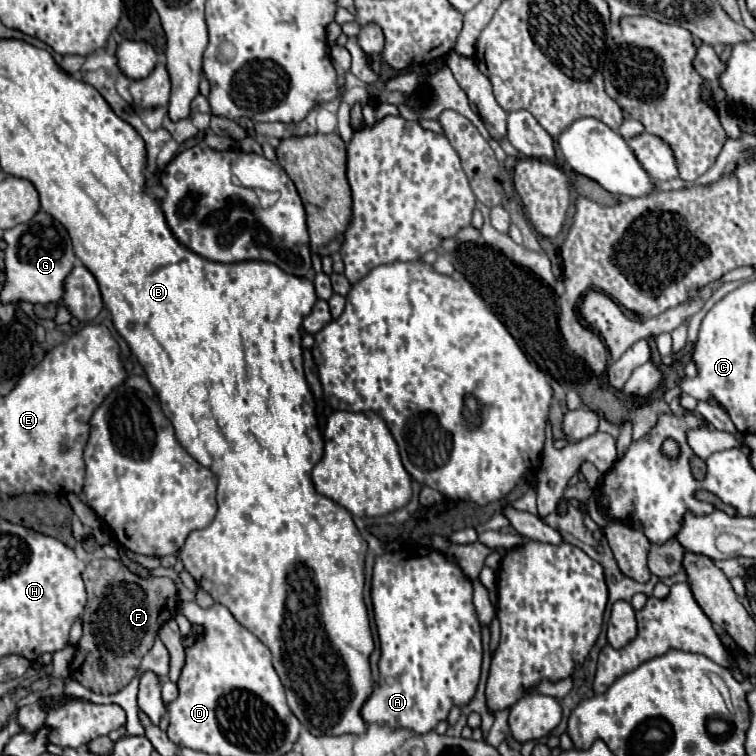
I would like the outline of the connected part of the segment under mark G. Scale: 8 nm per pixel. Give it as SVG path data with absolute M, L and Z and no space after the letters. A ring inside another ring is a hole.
M39 211L33 221L21 223L3 233L7 241L5 269L7 283L1 291L3 303L31 301L31 303L57 303L63 297L63 283L75 265L75 253L67 229L55 221L49 213Z

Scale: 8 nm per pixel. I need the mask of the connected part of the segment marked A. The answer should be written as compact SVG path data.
M425 547L379 555L371 585L375 623L381 639L381 679L361 715L367 723L385 721L391 727L413 729L415 733L433 731L439 721L447 719L453 705L467 705L477 691L481 673L481 625L473 607L473 585L455 561Z

